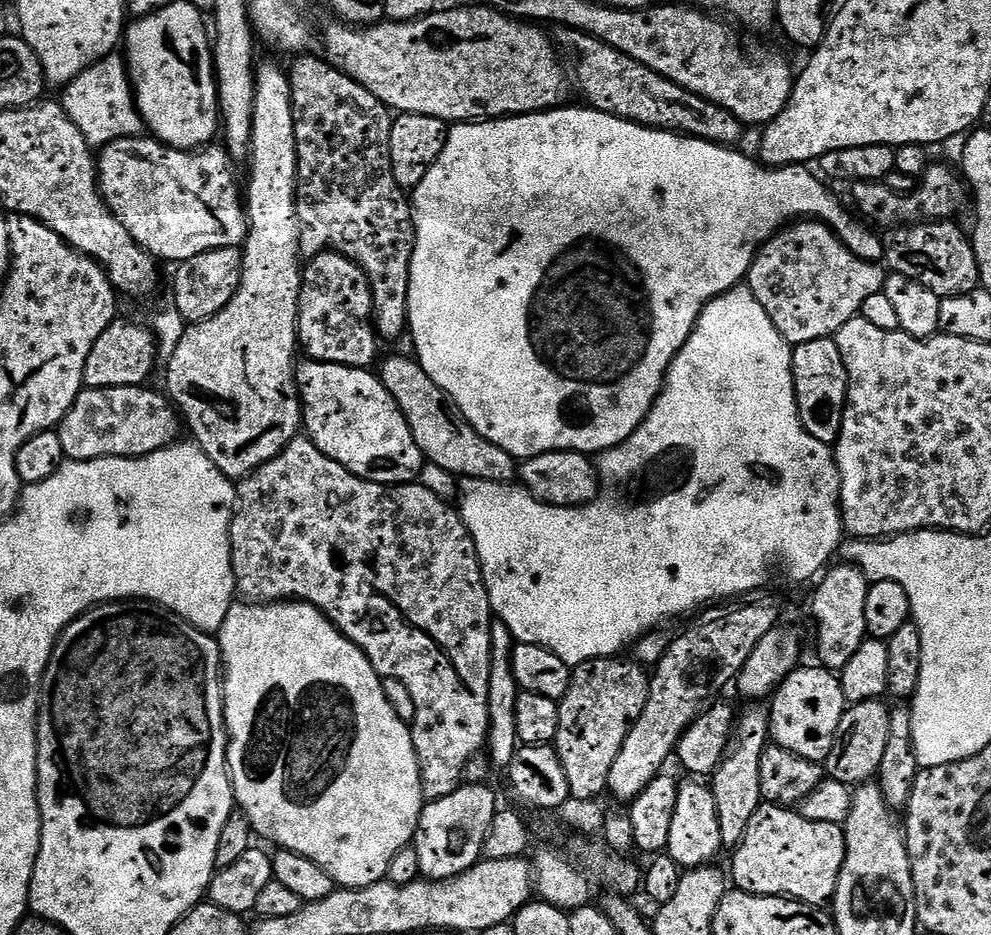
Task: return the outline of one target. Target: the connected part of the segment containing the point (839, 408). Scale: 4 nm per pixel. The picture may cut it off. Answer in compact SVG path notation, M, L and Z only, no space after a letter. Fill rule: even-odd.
M835 339L798 344L792 350L792 377L796 387L796 405L805 432L818 442L832 446L840 437L844 404L848 400L848 375Z

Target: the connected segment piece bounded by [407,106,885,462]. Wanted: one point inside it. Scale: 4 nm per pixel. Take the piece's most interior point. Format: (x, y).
(562, 259)

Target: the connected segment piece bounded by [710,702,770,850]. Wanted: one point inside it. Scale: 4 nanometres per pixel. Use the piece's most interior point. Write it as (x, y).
(736, 784)

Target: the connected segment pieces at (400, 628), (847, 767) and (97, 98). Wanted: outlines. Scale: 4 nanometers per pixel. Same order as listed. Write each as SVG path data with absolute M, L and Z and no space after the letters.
M297 438L291 440L282 450L282 454L278 454L278 458L274 458L270 462L266 462L256 472L251 472L238 484L238 507L232 517L232 533L230 534L230 542L232 543L232 569L234 570L234 578L236 579L237 593L245 601L253 604L274 604L277 600L302 600L309 604L313 604L316 609L330 622L335 628L340 629L344 636L354 642L354 646L358 646L366 654L366 658L374 666L374 670L381 678L387 678L389 681L397 680L402 687L408 691L408 696L412 699L412 720L410 716L410 727L412 729L412 741L414 742L414 750L418 754L418 762L420 763L420 777L422 778L422 790L424 791L425 801L431 802L442 798L446 794L455 792L461 787L464 779L464 767L466 762L470 762L470 758L481 755L482 749L488 743L488 695L490 694L490 666L492 665L492 655L490 654L490 630L492 629L492 621L494 613L492 611L492 603L488 597L488 591L484 585L484 575L480 569L480 559L476 553L476 547L472 541L472 535L466 530L464 519L461 518L459 511L455 507L452 508L439 496L436 492L431 492L426 485L421 482L413 482L410 484L375 484L369 480L363 480L355 476L350 470L346 470L338 462L334 462L326 454L322 454L322 450L318 450L315 444L307 438Z
M883 699L867 700L845 707L834 746L826 761L826 776L849 786L859 786L875 781L880 774L886 738L890 738L890 708Z
M123 55L102 57L98 63L73 78L63 92L64 112L74 122L74 126L82 130L89 145L103 146L118 138L139 136L145 131L144 117L136 106L136 93Z

